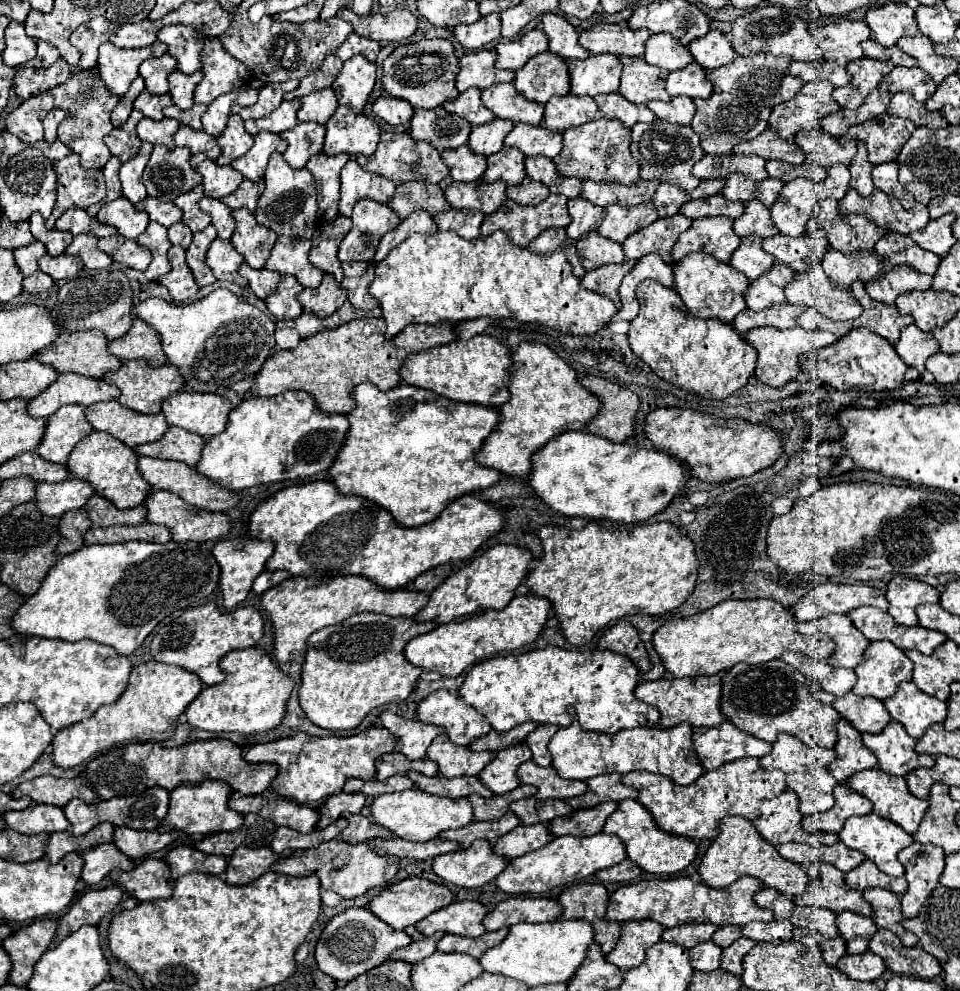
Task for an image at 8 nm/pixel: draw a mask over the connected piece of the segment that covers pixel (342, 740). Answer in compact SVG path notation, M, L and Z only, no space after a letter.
M370 727L364 733L350 737L312 737L306 733L298 733L294 737L276 739L272 743L260 743L246 751L246 759L250 763L276 763L278 775L272 781L274 793L280 797L292 799L296 803L310 803L322 797L330 797L340 793L344 781L350 777L372 779L376 777L376 759L384 753L392 753L396 749L396 739L384 727Z

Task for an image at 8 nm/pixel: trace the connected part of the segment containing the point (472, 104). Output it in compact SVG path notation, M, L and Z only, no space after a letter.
M468 89L468 91L460 93L454 101L446 101L444 109L448 113L456 113L456 115L464 117L472 127L490 123L494 119L494 115L484 107L478 89Z

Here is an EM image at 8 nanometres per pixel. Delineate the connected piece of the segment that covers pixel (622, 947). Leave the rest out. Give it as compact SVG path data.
M624 921L622 923L622 937L616 947L606 955L606 959L620 969L632 969L644 963L644 955L648 947L662 939L666 927L654 921Z

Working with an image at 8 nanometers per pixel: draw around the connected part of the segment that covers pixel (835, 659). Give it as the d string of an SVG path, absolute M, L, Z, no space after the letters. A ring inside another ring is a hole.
M828 615L818 621L798 623L798 631L802 631L804 635L822 631L834 639L836 649L828 659L832 667L854 669L858 663L864 661L864 651L870 645L870 641L864 639L864 635L854 627L854 623L850 623L848 615Z

